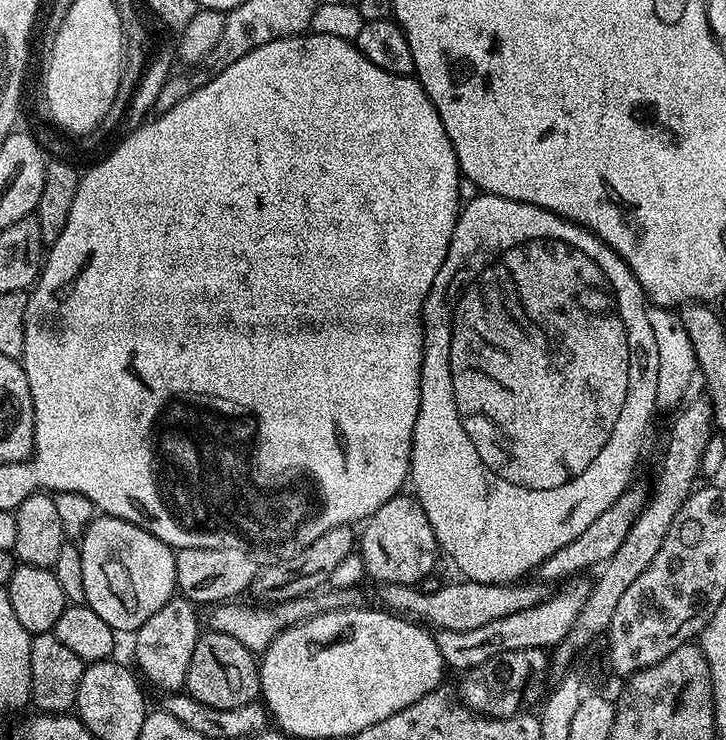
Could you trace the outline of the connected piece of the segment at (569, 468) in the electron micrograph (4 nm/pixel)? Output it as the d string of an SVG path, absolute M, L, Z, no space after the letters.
M476 194L472 201L465 203L460 209L460 215L456 218L454 234L450 238L450 246L446 250L446 258L434 278L434 286L430 286L428 297L424 299L424 311L422 313L422 323L424 326L424 357L420 367L420 405L414 422L412 431L412 463L410 465L410 488L417 500L420 501L422 510L426 510L426 518L436 535L436 542L441 553L444 552L450 559L456 563L456 568L460 571L461 577L482 582L483 584L510 584L519 581L528 571L539 569L540 563L554 550L562 550L598 514L610 510L614 502L620 495L633 483L632 471L636 468L636 463L640 460L640 451L644 448L644 435L648 432L648 423L652 420L652 411L657 411L656 395L658 394L658 342L654 342L654 333L650 330L650 318L648 317L648 308L646 307L646 297L642 286L634 278L630 266L621 256L616 253L609 244L603 244L593 232L587 228L582 228L578 224L571 224L569 220L564 220L556 216L550 210L539 208L526 202L514 202L510 198L501 196L489 196L487 194Z

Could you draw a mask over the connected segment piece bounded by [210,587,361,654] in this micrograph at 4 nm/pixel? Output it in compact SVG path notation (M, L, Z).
M355 587L346 588L340 591L320 590L315 594L299 596L293 600L279 601L275 606L252 606L247 608L240 602L221 602L211 609L212 624L211 631L230 634L242 642L253 654L262 654L270 646L270 642L279 632L284 632L290 626L300 624L303 620L308 620L311 616L317 616L323 612L333 612L335 608L354 608L361 603L359 591Z

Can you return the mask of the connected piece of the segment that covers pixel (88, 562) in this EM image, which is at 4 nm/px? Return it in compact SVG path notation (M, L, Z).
M97 515L92 525L84 531L78 540L80 553L82 554L82 583L86 586L84 599L89 608L102 618L117 633L135 633L150 618L150 614L158 614L162 606L166 606L168 600L173 599L177 591L176 571L174 570L174 549L168 544L163 544L154 534L134 526L117 516Z

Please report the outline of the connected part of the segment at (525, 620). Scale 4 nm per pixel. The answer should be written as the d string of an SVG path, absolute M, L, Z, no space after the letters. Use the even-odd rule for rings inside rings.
M572 578L560 588L551 593L547 600L530 606L530 610L522 610L509 614L506 618L498 618L494 622L486 622L486 626L477 626L474 630L439 630L435 633L438 654L442 654L445 665L449 669L467 670L486 662L486 658L494 658L494 654L502 654L506 650L526 650L527 648L542 648L551 650L570 634L576 625L578 610L586 602L593 581Z

